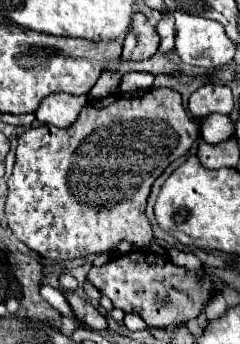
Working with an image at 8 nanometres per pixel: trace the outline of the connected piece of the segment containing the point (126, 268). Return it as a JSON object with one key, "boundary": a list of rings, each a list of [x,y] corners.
{"boundary":[[[129,252],[119,258],[111,258],[101,268],[91,268],[87,280],[109,300],[115,308],[123,312],[139,314],[149,328],[165,328],[175,324],[185,324],[191,318],[197,318],[201,304],[209,298],[215,288],[215,282],[205,274],[199,278],[189,270],[175,266],[171,262],[155,262],[169,260],[163,256],[155,256],[151,252]]]}

